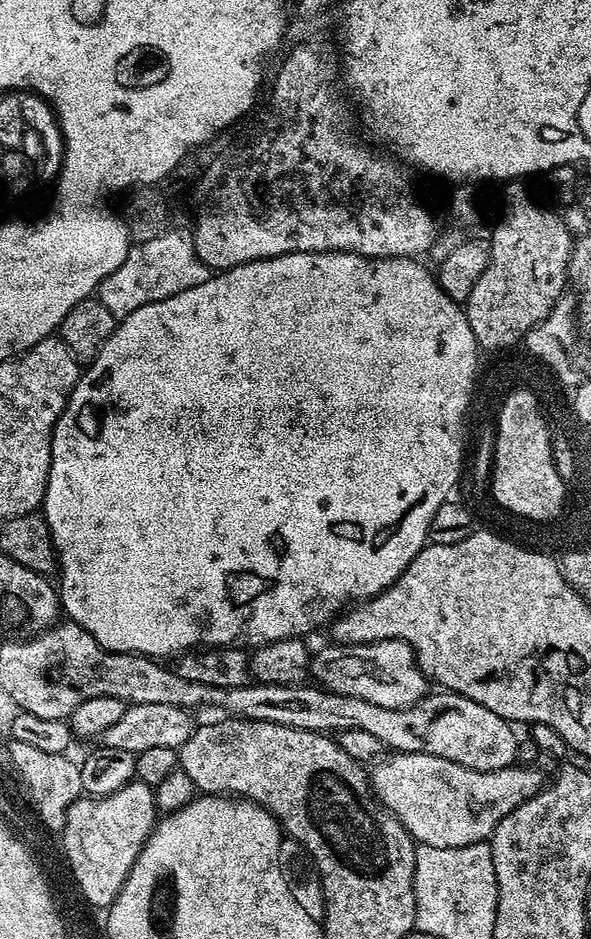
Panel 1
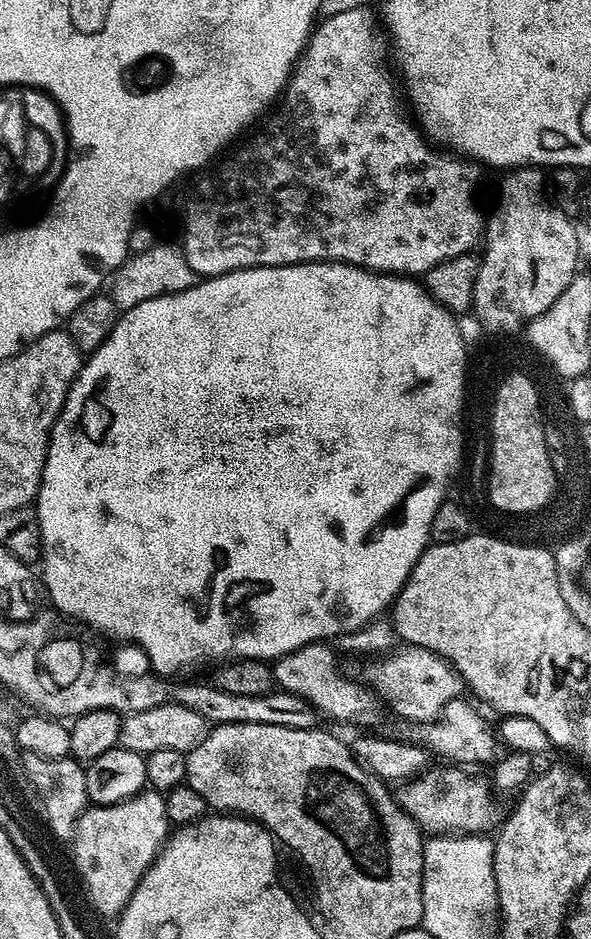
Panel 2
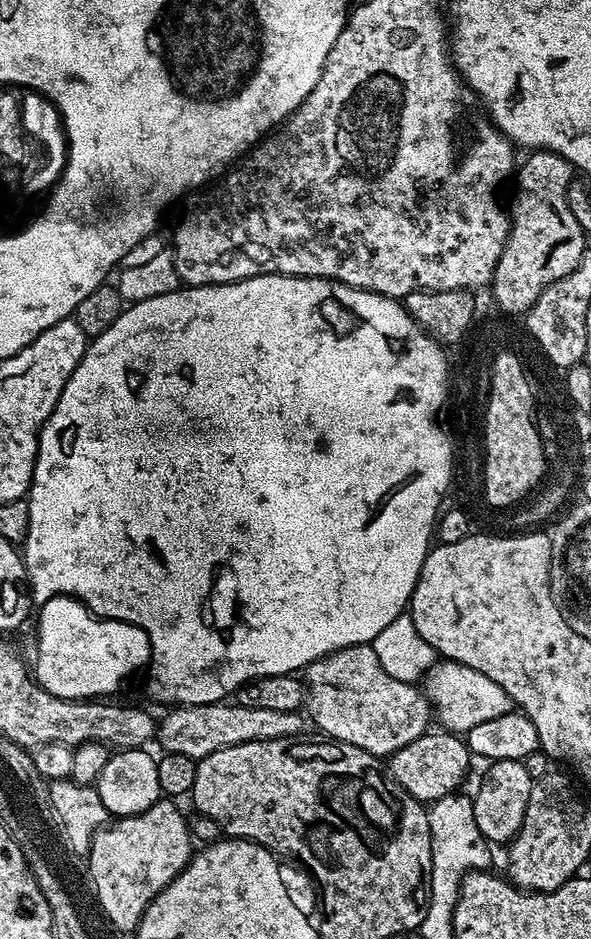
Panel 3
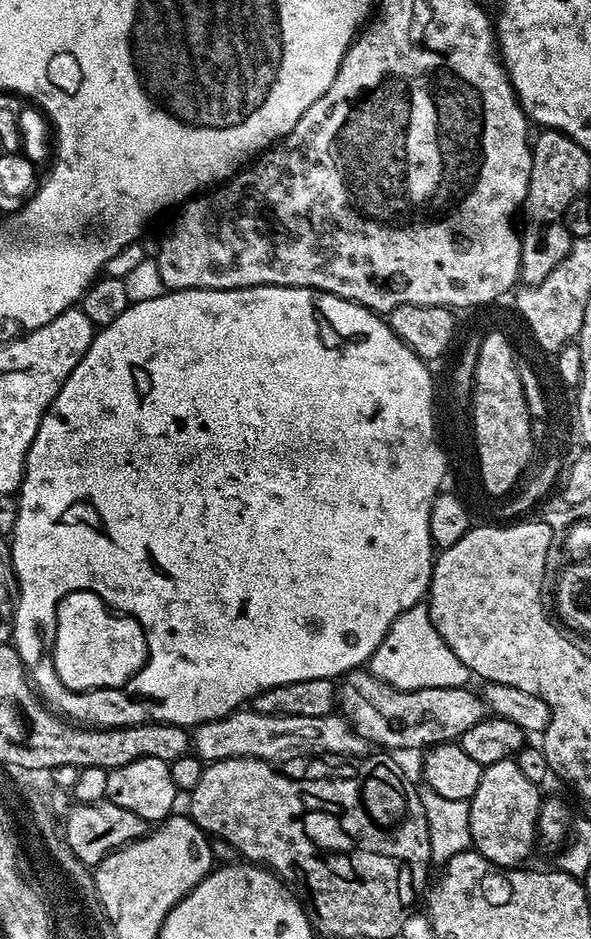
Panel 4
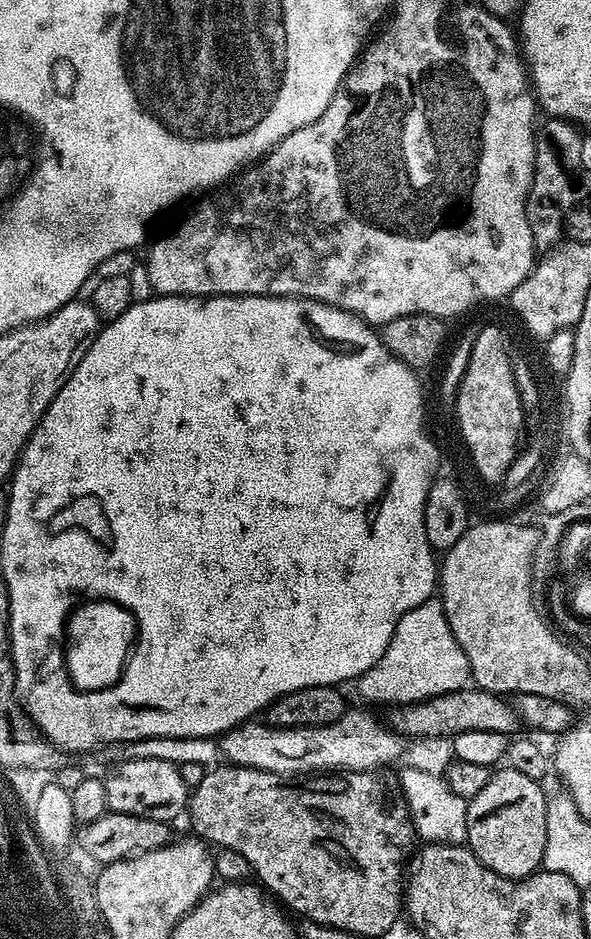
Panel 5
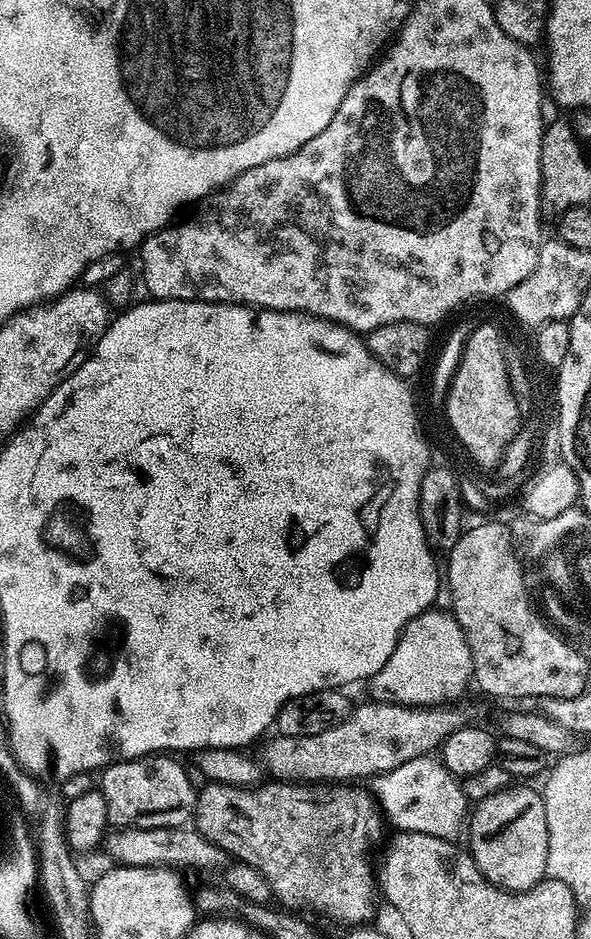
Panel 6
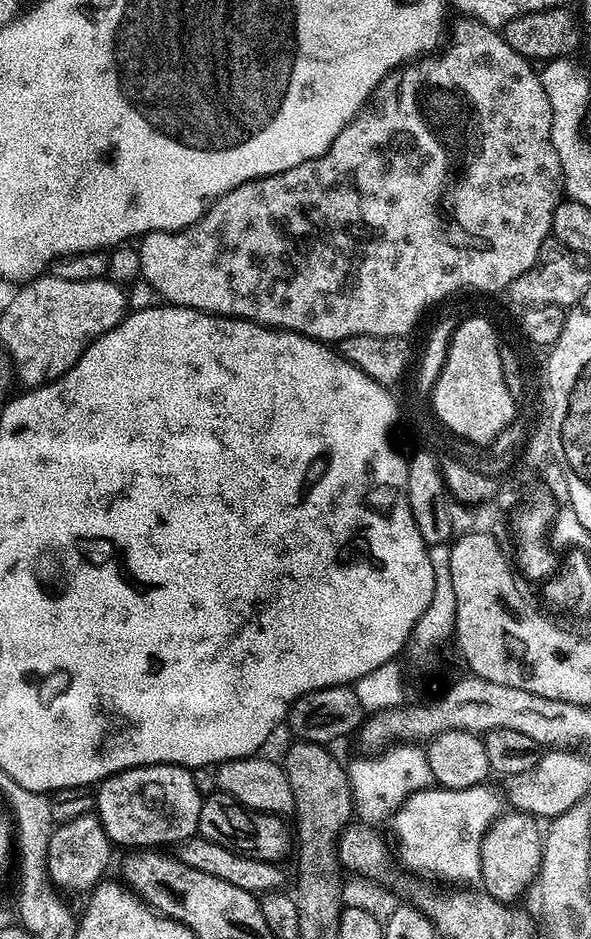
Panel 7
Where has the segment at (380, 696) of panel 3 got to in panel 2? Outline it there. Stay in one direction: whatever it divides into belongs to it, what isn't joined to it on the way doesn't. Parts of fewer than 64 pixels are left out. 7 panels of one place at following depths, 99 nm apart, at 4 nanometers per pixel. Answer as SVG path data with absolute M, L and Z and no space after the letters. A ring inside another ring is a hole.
M331 643L307 644L281 656L272 664L272 673L283 691L311 704L321 717L329 716L330 719L341 720L344 724L368 724L379 714L380 708L376 705L375 698L358 681L351 680L340 669L339 658L341 659Z

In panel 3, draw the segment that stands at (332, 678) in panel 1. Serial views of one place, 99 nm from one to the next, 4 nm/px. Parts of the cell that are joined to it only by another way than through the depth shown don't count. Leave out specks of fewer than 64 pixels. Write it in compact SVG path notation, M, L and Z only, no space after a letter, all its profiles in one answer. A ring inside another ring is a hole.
M441 659L436 662L423 677L422 691L432 706L438 724L440 720L439 727L457 734L466 734L481 722L490 722L490 718L502 718L502 714L511 712L514 708L510 694L506 694L498 682L453 660Z

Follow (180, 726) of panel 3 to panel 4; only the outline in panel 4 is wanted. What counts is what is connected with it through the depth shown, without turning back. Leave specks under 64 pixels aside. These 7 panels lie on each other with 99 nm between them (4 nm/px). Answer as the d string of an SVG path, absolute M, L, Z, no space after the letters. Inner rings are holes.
M237 710L229 716L198 724L194 729L194 752L205 762L226 758L258 758L277 762L296 760L299 756L324 755L332 756L328 758L360 758L365 755L364 748L366 742L338 714L322 718L298 718Z

